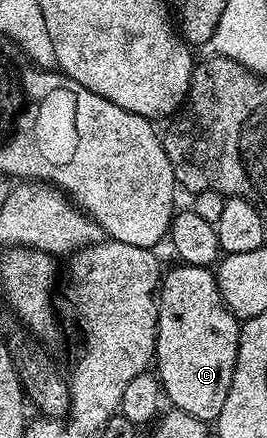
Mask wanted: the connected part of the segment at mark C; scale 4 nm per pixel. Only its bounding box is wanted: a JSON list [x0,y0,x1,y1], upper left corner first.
[155,266,241,421]

